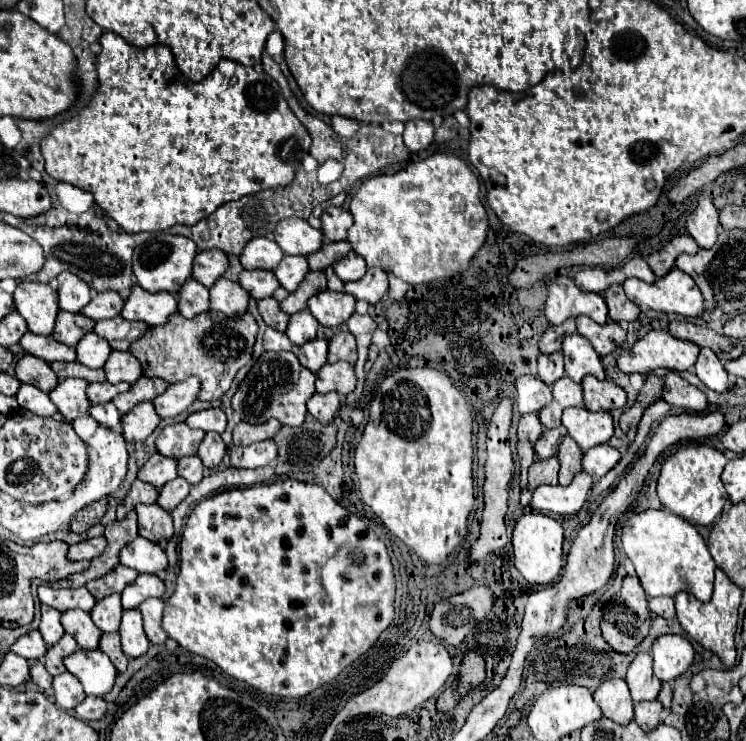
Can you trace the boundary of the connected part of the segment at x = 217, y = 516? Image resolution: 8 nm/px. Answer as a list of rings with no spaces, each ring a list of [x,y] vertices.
[[[280,480],[264,486],[234,488],[198,502],[184,526],[186,528],[180,542],[180,574],[176,582],[176,592],[166,602],[162,626],[168,636],[174,638],[182,648],[212,660],[228,676],[242,680],[264,694],[276,694],[283,698],[300,698],[310,694],[322,684],[334,680],[344,668],[366,654],[394,620],[394,572],[386,544],[370,528],[366,528],[366,524],[356,514],[340,506],[324,488],[316,484]]]

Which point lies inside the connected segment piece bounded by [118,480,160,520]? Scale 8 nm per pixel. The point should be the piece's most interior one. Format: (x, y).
(141, 493)

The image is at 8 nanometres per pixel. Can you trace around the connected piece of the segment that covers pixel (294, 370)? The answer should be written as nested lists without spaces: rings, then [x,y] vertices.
[[[264,352],[252,366],[244,382],[238,386],[232,408],[248,424],[264,424],[270,418],[280,420],[288,426],[300,426],[308,414],[306,402],[316,394],[316,374],[304,368],[292,352]]]

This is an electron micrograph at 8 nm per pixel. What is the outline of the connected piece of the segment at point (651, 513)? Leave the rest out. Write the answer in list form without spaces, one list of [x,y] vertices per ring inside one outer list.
[[[644,510],[640,514],[632,514],[624,526],[622,526],[622,548],[626,556],[632,560],[636,574],[642,582],[642,588],[646,590],[648,596],[676,596],[678,592],[692,592],[696,600],[708,602],[712,596],[712,584],[714,584],[714,572],[716,564],[706,548],[704,538],[698,534],[696,526],[690,524],[688,520],[668,512],[668,510]]]

